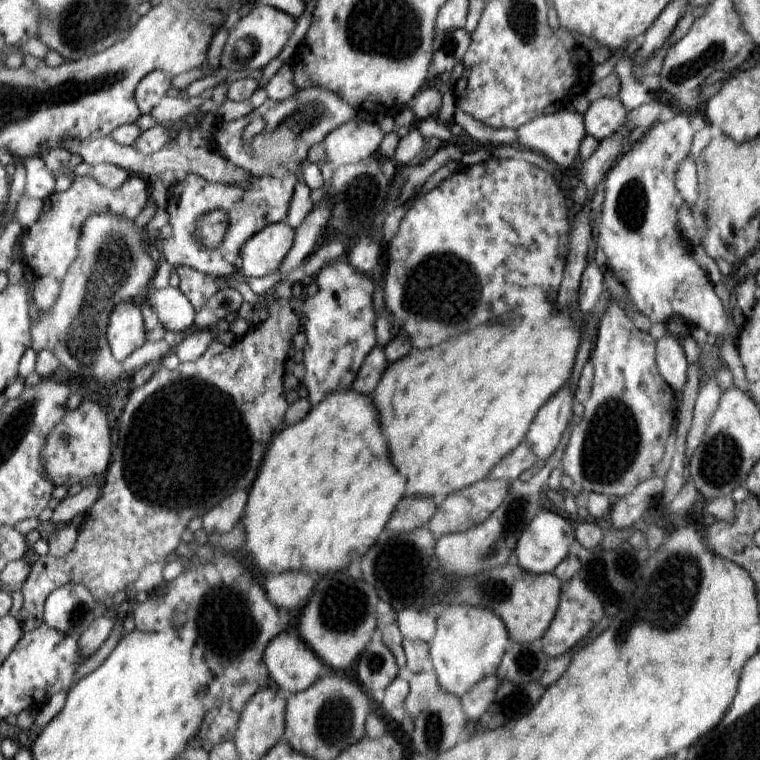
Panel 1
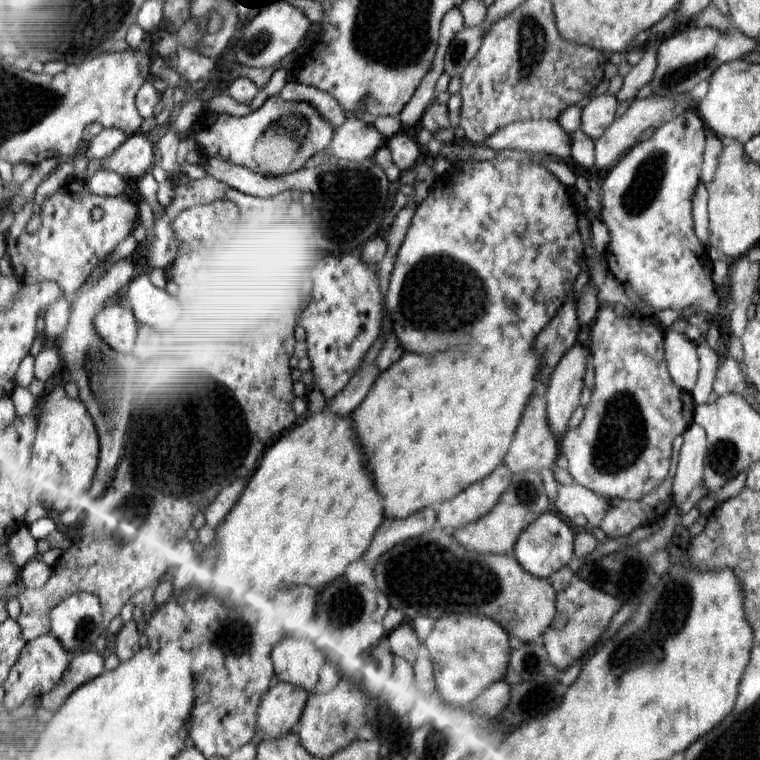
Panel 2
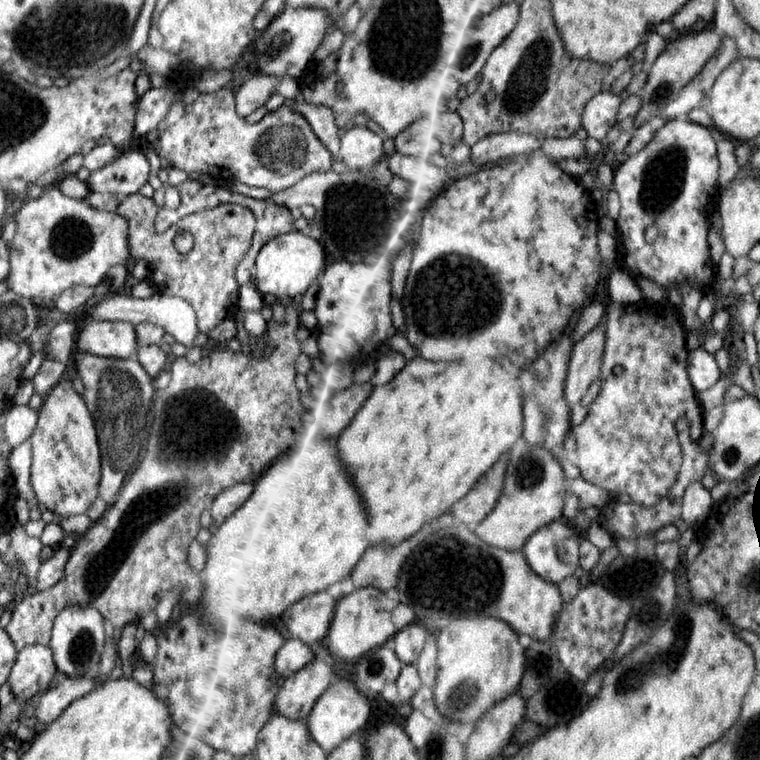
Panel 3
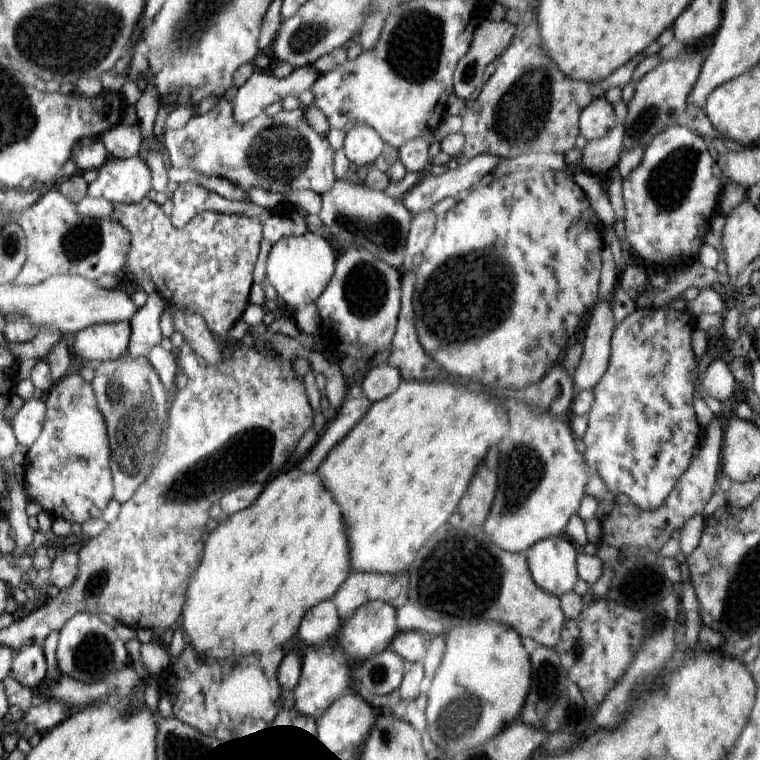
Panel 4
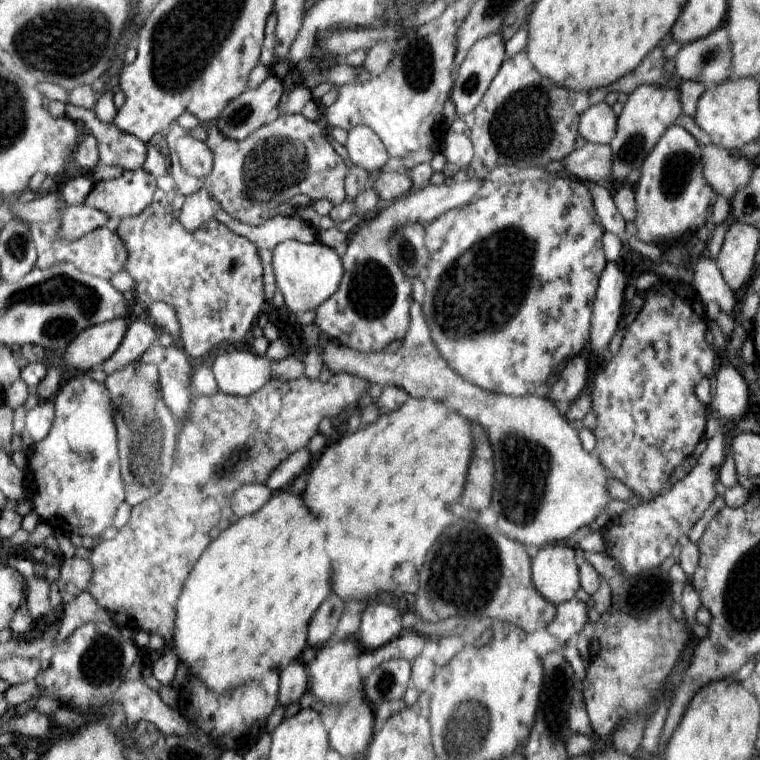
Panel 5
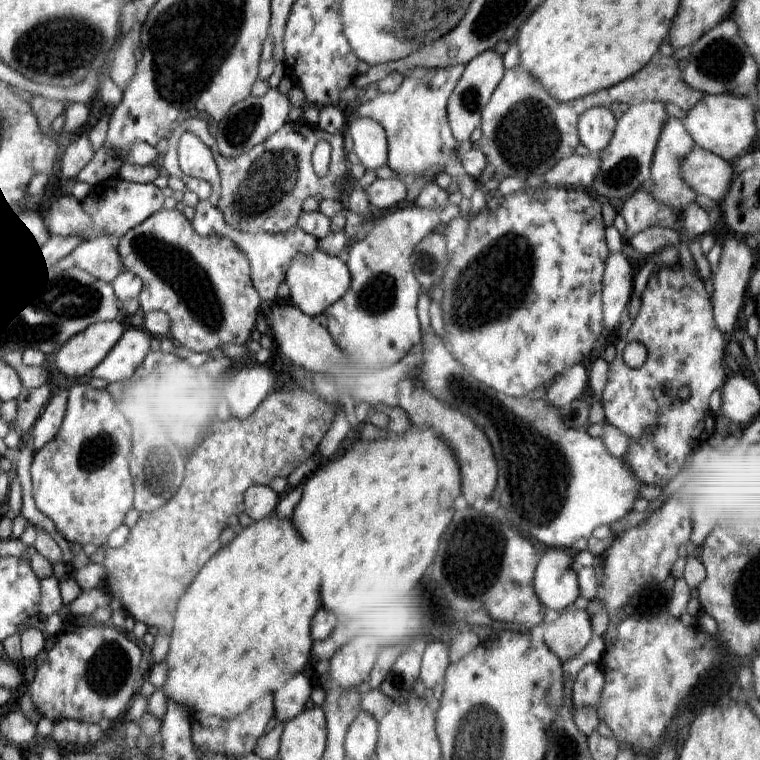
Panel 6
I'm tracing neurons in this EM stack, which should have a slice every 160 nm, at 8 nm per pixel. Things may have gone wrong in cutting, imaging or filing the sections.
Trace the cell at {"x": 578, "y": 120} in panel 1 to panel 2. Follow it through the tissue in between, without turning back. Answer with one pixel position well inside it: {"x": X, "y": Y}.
{"x": 543, "y": 136}

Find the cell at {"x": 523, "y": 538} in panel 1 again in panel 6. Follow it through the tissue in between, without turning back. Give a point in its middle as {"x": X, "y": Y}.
{"x": 555, "y": 582}

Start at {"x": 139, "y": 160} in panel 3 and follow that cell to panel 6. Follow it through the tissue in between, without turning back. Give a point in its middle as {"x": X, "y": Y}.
{"x": 116, "y": 206}

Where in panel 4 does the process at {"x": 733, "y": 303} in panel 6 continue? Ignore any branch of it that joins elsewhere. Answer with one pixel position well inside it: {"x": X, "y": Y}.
{"x": 746, "y": 231}

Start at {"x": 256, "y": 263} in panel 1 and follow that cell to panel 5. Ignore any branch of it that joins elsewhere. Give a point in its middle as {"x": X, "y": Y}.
{"x": 308, "y": 274}

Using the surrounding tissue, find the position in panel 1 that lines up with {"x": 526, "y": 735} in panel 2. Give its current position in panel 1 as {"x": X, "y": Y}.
{"x": 529, "y": 737}

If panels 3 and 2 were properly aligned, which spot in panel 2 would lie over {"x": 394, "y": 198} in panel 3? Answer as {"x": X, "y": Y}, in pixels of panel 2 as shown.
{"x": 392, "y": 192}

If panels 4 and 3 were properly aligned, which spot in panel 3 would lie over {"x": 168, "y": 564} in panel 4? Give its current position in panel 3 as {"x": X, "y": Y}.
{"x": 166, "y": 568}

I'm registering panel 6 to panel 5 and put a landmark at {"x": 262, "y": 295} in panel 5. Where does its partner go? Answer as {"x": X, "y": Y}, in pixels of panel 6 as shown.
{"x": 262, "y": 295}

